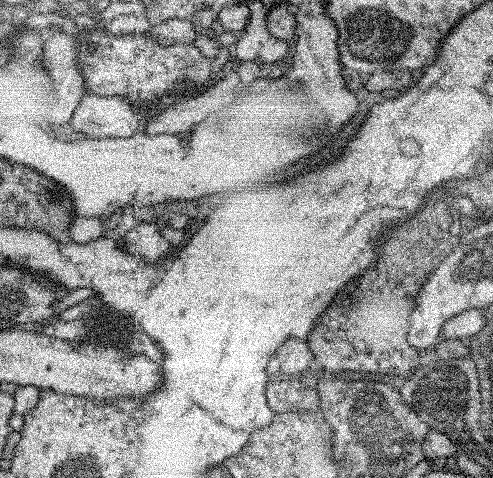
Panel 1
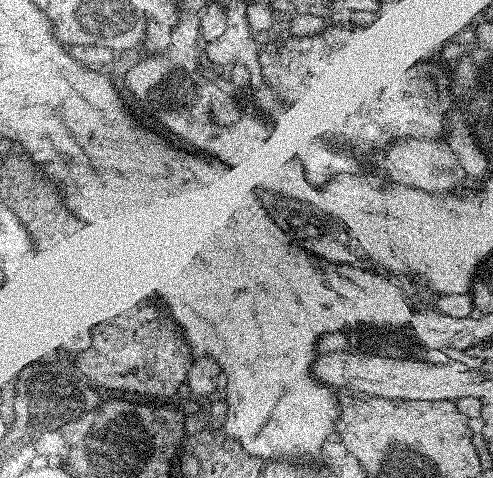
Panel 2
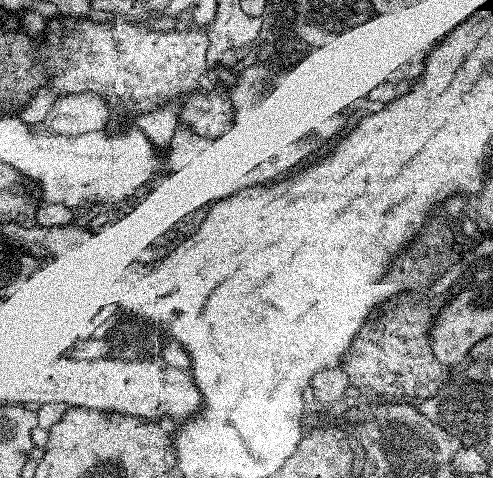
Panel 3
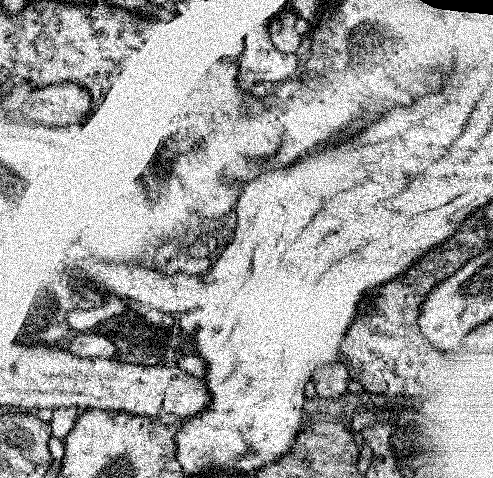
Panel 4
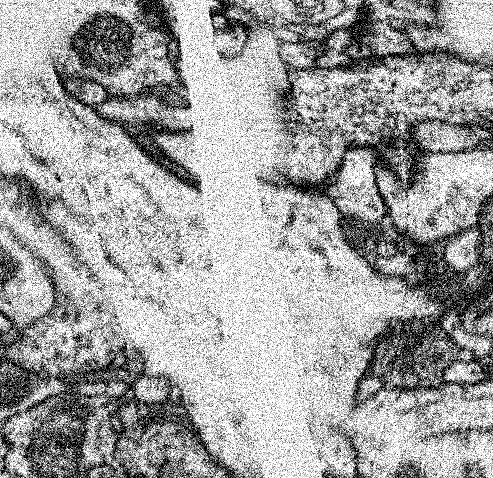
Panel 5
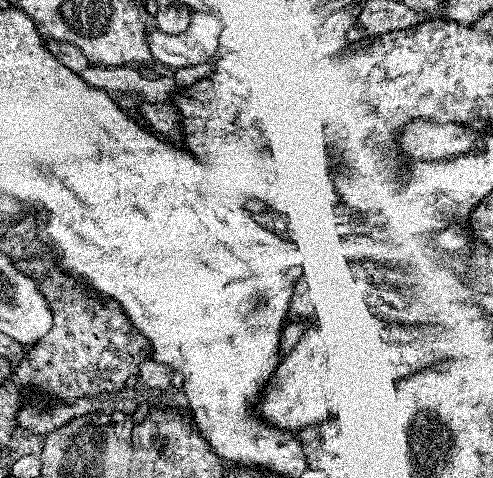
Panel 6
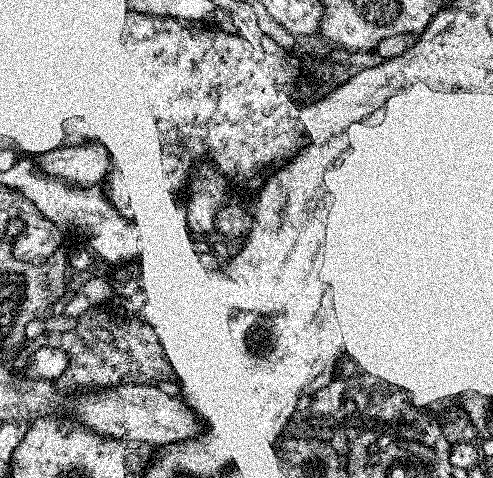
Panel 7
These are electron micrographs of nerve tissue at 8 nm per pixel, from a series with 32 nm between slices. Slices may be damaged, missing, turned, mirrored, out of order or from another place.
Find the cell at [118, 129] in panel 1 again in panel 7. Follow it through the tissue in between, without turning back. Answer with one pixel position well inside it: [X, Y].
[82, 166]

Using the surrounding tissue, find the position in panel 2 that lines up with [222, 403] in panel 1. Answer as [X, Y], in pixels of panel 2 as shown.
[263, 400]

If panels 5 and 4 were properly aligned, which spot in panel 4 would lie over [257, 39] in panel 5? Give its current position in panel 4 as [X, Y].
[259, 31]

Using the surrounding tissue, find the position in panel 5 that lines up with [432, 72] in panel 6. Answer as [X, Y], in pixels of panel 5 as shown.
[439, 91]

